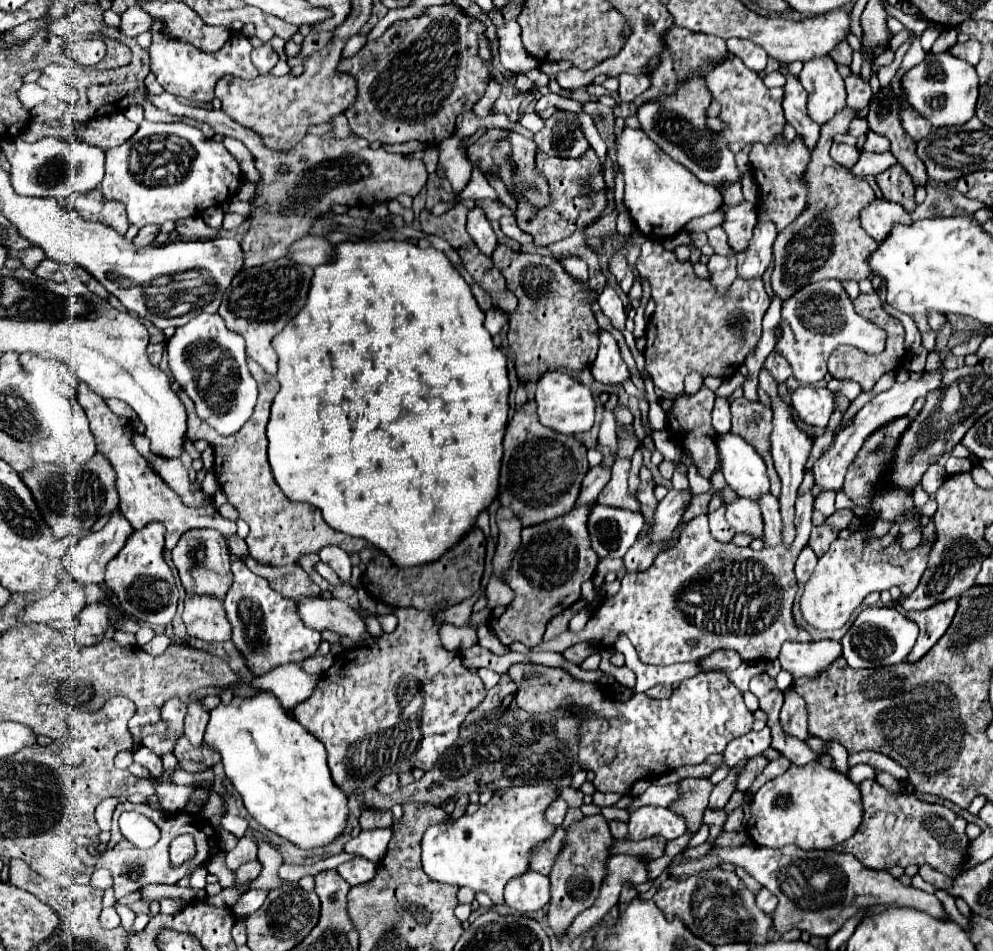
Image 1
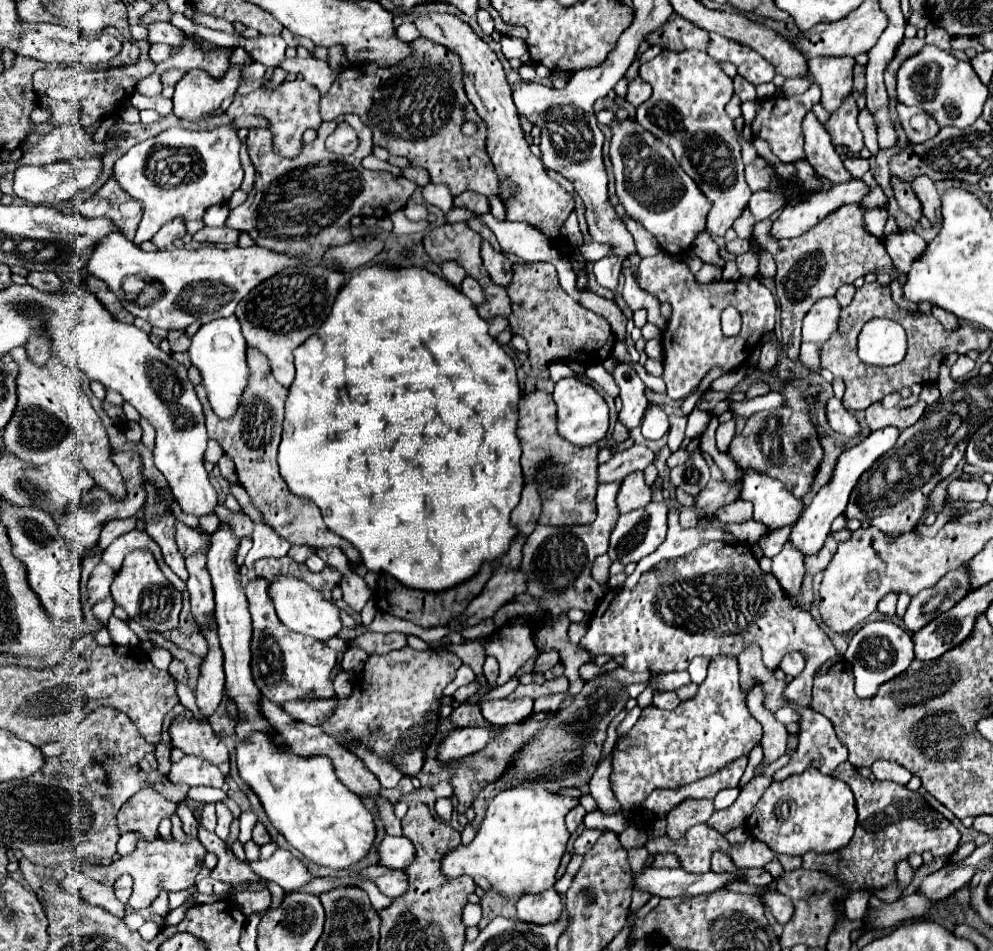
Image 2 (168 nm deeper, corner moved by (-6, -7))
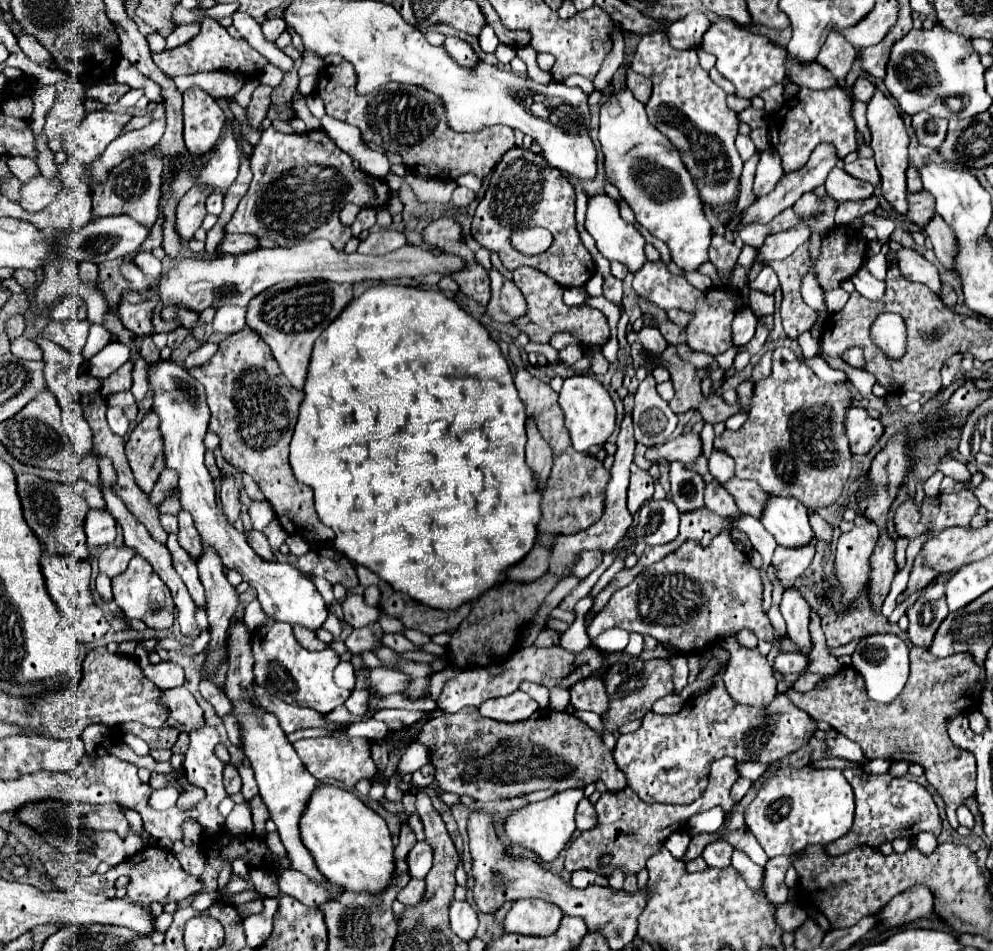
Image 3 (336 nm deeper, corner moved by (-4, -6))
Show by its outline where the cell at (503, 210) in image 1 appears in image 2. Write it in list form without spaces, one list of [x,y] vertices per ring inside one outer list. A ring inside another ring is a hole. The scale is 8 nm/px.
[[[462,193],[460,197],[454,197],[454,207],[462,207],[476,215],[484,215],[488,213],[488,199],[480,197],[478,193]]]

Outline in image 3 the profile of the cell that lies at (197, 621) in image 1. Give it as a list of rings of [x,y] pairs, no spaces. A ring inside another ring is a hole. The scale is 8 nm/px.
[[[180,510],[178,514],[178,522],[180,522],[180,528],[178,528],[178,540],[180,540],[180,546],[190,552],[190,558],[194,562],[200,560],[202,556],[202,542],[200,542],[200,536],[198,536],[198,530],[194,528],[194,520],[190,520],[190,514]]]

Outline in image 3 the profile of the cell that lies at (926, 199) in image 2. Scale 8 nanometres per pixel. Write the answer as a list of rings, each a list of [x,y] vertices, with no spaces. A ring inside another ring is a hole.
[[[934,214],[924,226],[924,232],[932,242],[936,258],[950,270],[950,260],[954,258],[954,234],[950,232],[950,226],[938,214]]]

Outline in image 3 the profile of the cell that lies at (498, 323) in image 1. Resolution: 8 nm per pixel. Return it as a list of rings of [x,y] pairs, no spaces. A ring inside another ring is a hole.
[[[490,268],[488,276],[492,298],[486,306],[486,316],[500,324],[512,322],[514,318],[522,316],[526,312],[526,302],[518,286],[512,280],[504,278],[496,268]]]

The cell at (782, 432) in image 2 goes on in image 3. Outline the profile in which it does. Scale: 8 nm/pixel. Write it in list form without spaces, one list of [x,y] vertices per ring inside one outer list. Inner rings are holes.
[[[776,348],[772,354],[770,376],[758,382],[758,387],[754,388],[746,424],[736,432],[724,430],[720,438],[714,438],[714,446],[726,450],[734,458],[738,478],[758,482],[768,494],[794,496],[810,510],[824,508],[840,496],[852,468],[852,452],[842,428],[842,412],[846,412],[848,406],[850,394],[842,382],[820,380],[802,360],[794,356],[790,348]]]

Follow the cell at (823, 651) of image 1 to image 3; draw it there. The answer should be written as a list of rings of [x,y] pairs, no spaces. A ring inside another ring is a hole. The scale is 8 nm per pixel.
[[[778,654],[774,660],[774,668],[780,674],[802,674],[808,666],[806,656],[798,656],[798,654]]]

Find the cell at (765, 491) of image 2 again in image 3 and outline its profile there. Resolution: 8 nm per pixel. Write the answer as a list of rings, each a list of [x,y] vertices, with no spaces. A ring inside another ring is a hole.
[[[770,496],[764,504],[762,526],[776,538],[780,546],[804,546],[814,536],[808,524],[806,506],[792,496]]]

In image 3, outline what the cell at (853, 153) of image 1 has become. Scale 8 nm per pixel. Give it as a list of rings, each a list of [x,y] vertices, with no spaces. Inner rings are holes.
[[[856,158],[854,162],[848,162],[844,164],[844,170],[854,176],[854,178],[860,178],[860,180],[866,180],[870,184],[878,184],[880,182],[880,174],[876,170],[876,164],[874,164],[874,158]]]

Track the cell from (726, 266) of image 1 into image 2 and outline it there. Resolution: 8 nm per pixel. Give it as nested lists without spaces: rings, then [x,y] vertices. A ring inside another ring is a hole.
[[[748,251],[744,255],[738,255],[736,259],[736,265],[738,265],[738,271],[742,277],[754,277],[758,273],[758,257],[756,257],[756,251]]]

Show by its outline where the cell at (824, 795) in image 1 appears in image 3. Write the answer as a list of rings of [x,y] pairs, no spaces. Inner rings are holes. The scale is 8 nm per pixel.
[[[804,766],[804,768],[784,768],[784,770],[780,770],[772,780],[768,780],[768,782],[762,786],[762,790],[760,790],[758,796],[754,798],[754,802],[746,808],[746,826],[748,826],[748,830],[756,836],[756,840],[760,842],[760,846],[764,848],[764,852],[768,854],[768,858],[782,856],[782,854],[790,856],[790,854],[796,854],[796,852],[804,850],[806,846],[812,846],[812,844],[822,844],[822,846],[826,846],[826,844],[830,844],[830,842],[834,842],[834,840],[846,836],[848,830],[852,828],[852,820],[854,820],[854,794],[852,794],[852,786],[850,786],[850,784],[844,780],[844,776],[842,776],[842,770],[820,770],[820,768],[810,768],[810,766]]]

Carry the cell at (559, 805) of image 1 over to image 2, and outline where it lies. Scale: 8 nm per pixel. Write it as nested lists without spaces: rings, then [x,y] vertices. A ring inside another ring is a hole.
[[[582,805],[574,807],[574,809],[568,813],[568,817],[566,817],[566,825],[568,825],[568,831],[570,831],[570,833],[578,829],[578,825],[584,821],[584,815],[586,815],[586,809],[584,809]]]

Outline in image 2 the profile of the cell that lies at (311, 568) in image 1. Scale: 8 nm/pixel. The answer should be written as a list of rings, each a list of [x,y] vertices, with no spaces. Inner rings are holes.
[[[294,545],[294,547],[288,551],[288,555],[290,555],[292,559],[300,561],[300,563],[304,563],[306,557],[312,555],[312,553],[314,553],[314,549],[312,549],[312,547],[306,547],[306,545]]]

